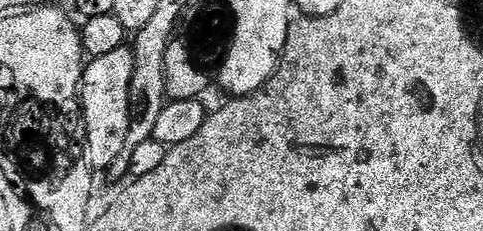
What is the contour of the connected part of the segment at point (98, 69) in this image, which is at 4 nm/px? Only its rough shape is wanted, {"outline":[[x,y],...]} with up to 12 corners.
{"outline":[[133,54],[83,69],[87,162],[110,169],[131,125]]}

